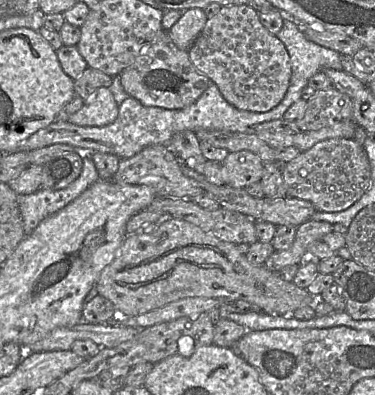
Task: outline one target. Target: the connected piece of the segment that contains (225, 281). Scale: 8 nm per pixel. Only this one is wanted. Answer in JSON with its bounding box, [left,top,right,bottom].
[95,217,318,317]

